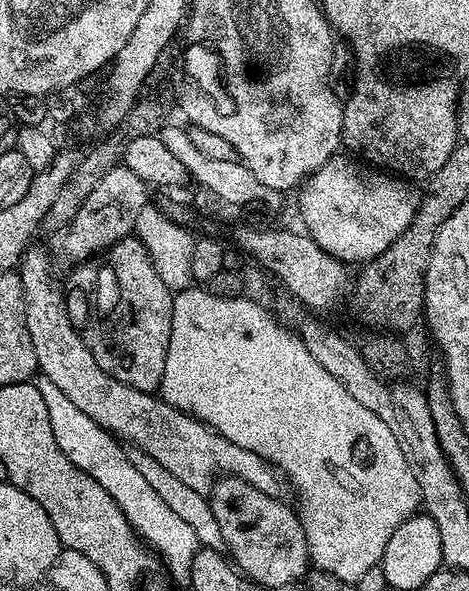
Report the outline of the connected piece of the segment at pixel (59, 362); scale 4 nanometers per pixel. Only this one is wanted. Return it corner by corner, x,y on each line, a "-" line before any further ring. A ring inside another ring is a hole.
31,244
25,249
19,263
19,273
25,297
27,332
31,332
31,348
35,348
40,377
51,380
51,384
55,384
55,388
59,388
59,392
63,392
63,396
67,396
67,400
71,400
71,404
83,412
83,416
91,416
95,424
109,431
114,438
129,446
137,446
147,452
151,460
159,460
167,472
183,480
183,484
195,488
195,492
208,495
215,479
221,475
241,478
272,498
282,497
282,479
267,460
247,448
239,448
239,444
227,440
192,414
176,410
156,393
131,388
99,368
95,356
91,356
87,344
83,344
73,324
73,318
65,306
63,290
53,283
49,254
43,247

